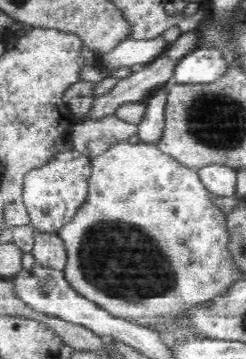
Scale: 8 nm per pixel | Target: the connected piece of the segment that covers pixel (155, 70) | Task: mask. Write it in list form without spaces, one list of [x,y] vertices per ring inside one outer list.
[[[197,30],[181,33],[179,38],[172,45],[168,45],[152,63],[143,65],[141,70],[129,75],[127,79],[119,80],[117,86],[114,86],[107,94],[93,99],[92,110],[83,119],[76,119],[75,123],[77,121],[101,120],[101,118],[105,118],[105,116],[113,116],[115,110],[117,110],[116,108],[121,106],[121,104],[126,102],[141,102],[145,96],[149,96],[148,94],[151,90],[157,90],[159,86],[168,84],[168,82],[172,81],[176,64],[184,56],[187,56],[187,54],[197,49],[197,40]]]

